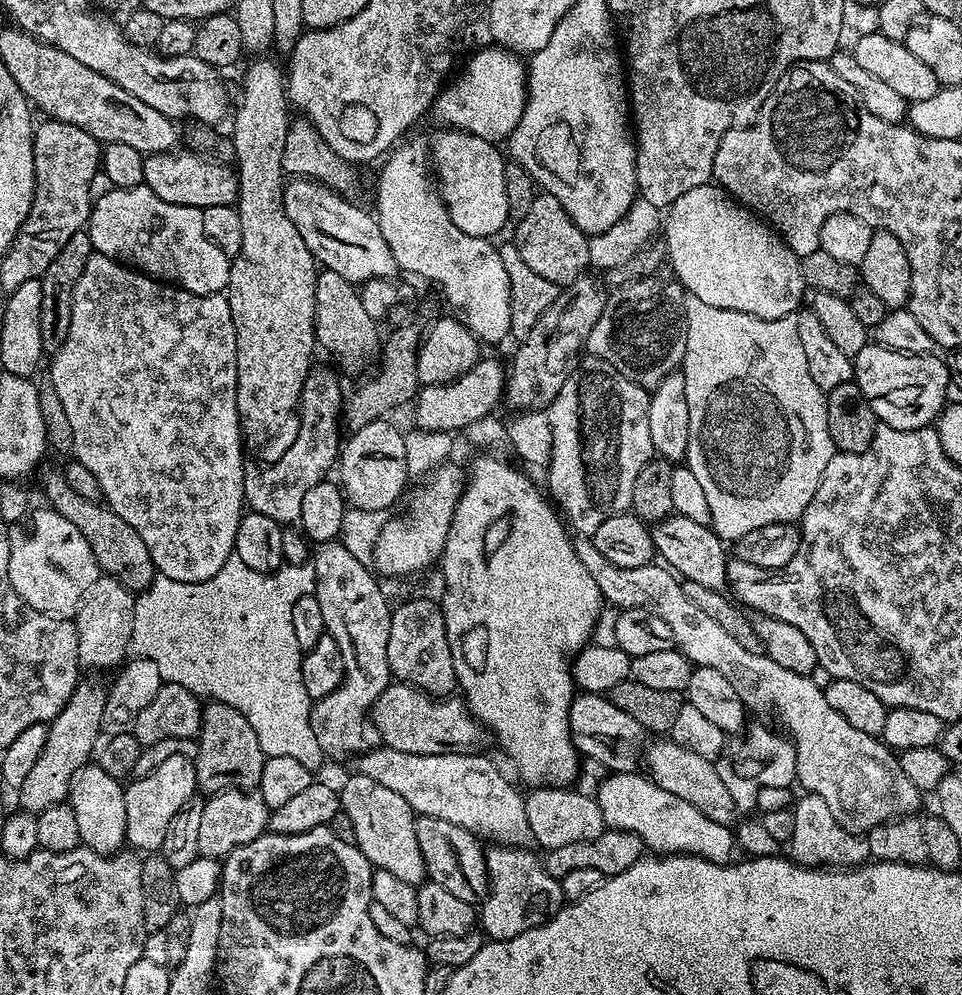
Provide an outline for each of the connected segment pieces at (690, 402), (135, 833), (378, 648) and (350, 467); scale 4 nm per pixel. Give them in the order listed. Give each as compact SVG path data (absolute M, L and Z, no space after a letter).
M684 297L686 406L690 406L690 442L686 466L694 470L712 515L711 529L725 542L734 542L758 526L791 524L810 506L822 474L837 450L826 422L827 395L810 378L806 353L798 339L795 315L767 320L738 310L726 310Z
M171 756L158 765L158 770L150 770L146 778L132 780L124 789L126 798L126 844L129 849L140 854L156 854L166 842L166 826L170 818L186 806L188 800L197 795L196 766L193 757Z
M328 540L325 544L316 544L314 567L316 570L314 595L318 598L318 606L322 606L322 622L327 635L335 638L338 642L338 650L342 650L344 677L329 696L313 703L312 729L314 738L318 738L318 746L324 751L325 757L349 756L349 758L355 758L361 756L363 752L381 747L382 744L370 713L373 703L382 694L382 690L386 690L394 680L388 661L393 605L388 604L387 598L384 597L384 592L380 589L379 584L381 581L374 575L373 569L365 561L354 558L354 554L350 554L350 550L346 550L343 542Z
M385 418L383 420L375 420L374 422L370 422L366 426L355 429L355 431L351 433L352 437L350 437L349 440L347 437L347 439L343 441L340 455L338 457L338 472L340 468L340 477L338 477L338 483L344 490L347 503L353 508L361 508L362 510L370 510L371 512L384 512L385 510L388 510L388 507L390 507L400 495L403 494L404 487L410 483L410 477L408 475L408 447L404 441L405 433L403 431L399 432L399 430L396 429L390 421L391 419Z

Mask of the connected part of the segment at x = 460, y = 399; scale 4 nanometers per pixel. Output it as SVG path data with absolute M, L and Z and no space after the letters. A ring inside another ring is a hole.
M481 358L466 374L449 384L429 384L419 389L415 397L417 429L425 432L451 432L465 430L483 416L497 411L496 403L506 396L506 368L496 360Z

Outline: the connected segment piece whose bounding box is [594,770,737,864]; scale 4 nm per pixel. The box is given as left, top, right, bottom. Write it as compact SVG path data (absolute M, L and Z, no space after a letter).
M629 770L627 772L612 772L611 774L605 775L604 781L600 783L600 790L596 793L594 799L596 804L602 810L602 818L604 819L605 825L607 825L609 829L617 828L623 832L637 832L637 834L639 834L639 836L641 836L644 840L645 849L652 851L653 848L653 850L656 851L653 853L656 854L683 854L685 856L697 856L698 858L709 860L715 864L726 864L733 859L732 852L735 853L737 851L736 837L733 829L729 827L729 825L719 824L710 818L706 818L706 814L702 814L702 810L698 810L695 806L690 806L690 802L685 802L683 798L678 798L678 794L670 794L670 790L662 790L662 786L655 784L647 775L641 774L641 776L639 776L638 773L639 771L636 770Z

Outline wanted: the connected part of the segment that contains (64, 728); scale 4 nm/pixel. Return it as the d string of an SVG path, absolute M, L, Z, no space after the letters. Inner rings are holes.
M81 679L76 689L62 706L60 713L48 724L46 746L42 746L42 754L38 754L38 762L30 769L30 774L18 789L19 807L25 812L38 814L51 804L62 804L67 801L70 782L74 774L83 764L93 759L101 739L100 732L104 728L104 711L106 710L107 687L96 680Z

